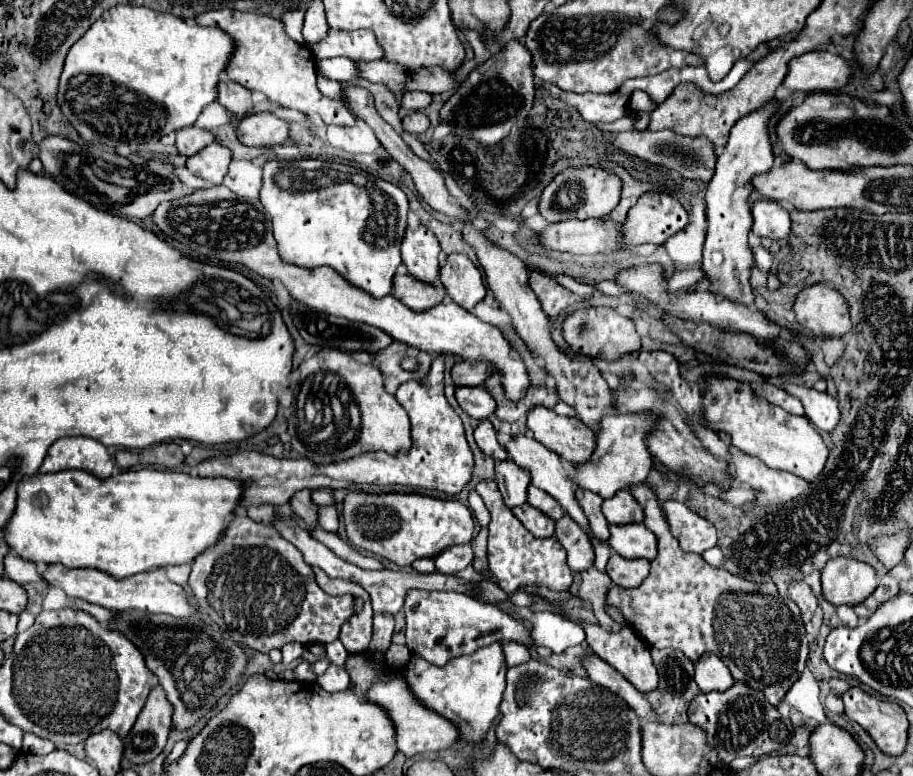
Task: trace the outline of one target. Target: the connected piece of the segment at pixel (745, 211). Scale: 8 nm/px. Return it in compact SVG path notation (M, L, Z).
M765 106L745 118L741 118L729 134L727 146L723 154L717 156L715 174L705 188L705 204L707 204L707 234L703 244L703 272L709 282L709 292L729 298L731 302L741 302L743 306L753 306L755 294L749 282L751 268L755 264L753 250L747 242L753 216L747 204L749 194L753 190L751 180L757 174L765 174L773 166L771 142L767 136L767 120L773 114L771 106Z

